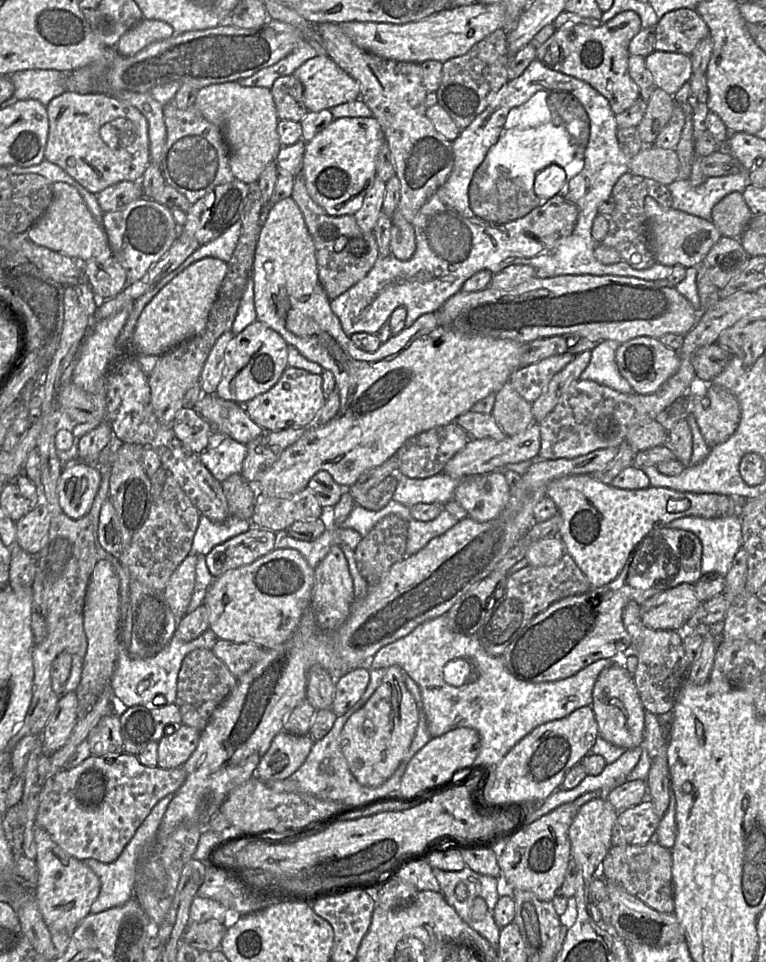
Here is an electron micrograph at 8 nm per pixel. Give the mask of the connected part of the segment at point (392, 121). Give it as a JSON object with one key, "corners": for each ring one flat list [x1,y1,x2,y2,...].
{"corners":[[321,23,316,25,327,55,347,74,358,81,360,99,372,111,373,117,381,125,393,158,396,176,400,181,400,201,391,216,392,223,396,219,411,222,424,203,442,186,454,166,452,142,439,133,426,115,425,98,428,91,422,82,421,63,399,62,377,56,359,48,341,29,339,24]]}

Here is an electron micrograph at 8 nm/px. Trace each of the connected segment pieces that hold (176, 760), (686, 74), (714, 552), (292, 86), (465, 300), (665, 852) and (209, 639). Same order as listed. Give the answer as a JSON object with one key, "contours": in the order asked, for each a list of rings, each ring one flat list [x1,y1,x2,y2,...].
{"contours":[[[173,724,166,728,165,734,158,741,158,767,184,766,197,748,200,732,184,724]],[[654,50,645,57,655,85,670,95,675,95,688,82,693,73,689,55,683,53]],[[735,514,712,519,701,517,683,517,673,520,663,527,690,531,699,538,702,544,702,575,718,573,725,577,732,566,735,555,740,549,742,549,741,523,739,517]],[[291,75,276,79,270,88,279,119,300,122,309,109,303,99,301,82]],[[589,274,533,277,510,289,487,287,477,292,460,290,450,297,436,314,443,326,461,333,507,339,521,344,562,335,579,335,600,343,610,340,623,343,642,336,659,339,669,333,687,334,701,317,700,309,696,309,667,280]],[[654,839,642,845,612,846,596,877,622,886,630,895,660,913,674,912,671,852]],[[207,629,199,637,189,642,183,641,174,634,163,650,154,657,145,659,131,657,121,644,111,678,111,690,114,698,122,702,127,708,142,705,153,709,175,704,178,674,185,656,196,649,212,650,218,640,218,636,211,629]]]}

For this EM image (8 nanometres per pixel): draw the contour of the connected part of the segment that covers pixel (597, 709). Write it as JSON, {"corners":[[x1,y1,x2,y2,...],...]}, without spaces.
{"corners":[[612,665,598,675,592,691,592,710,598,726,598,735,607,742,625,750,641,744,644,738,644,707,633,674,626,668]]}

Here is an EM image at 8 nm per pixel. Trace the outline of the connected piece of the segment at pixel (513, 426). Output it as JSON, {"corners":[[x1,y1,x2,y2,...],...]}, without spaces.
{"corners":[[510,381,496,393,491,415,507,436,525,431,534,421,531,403,512,387]]}

